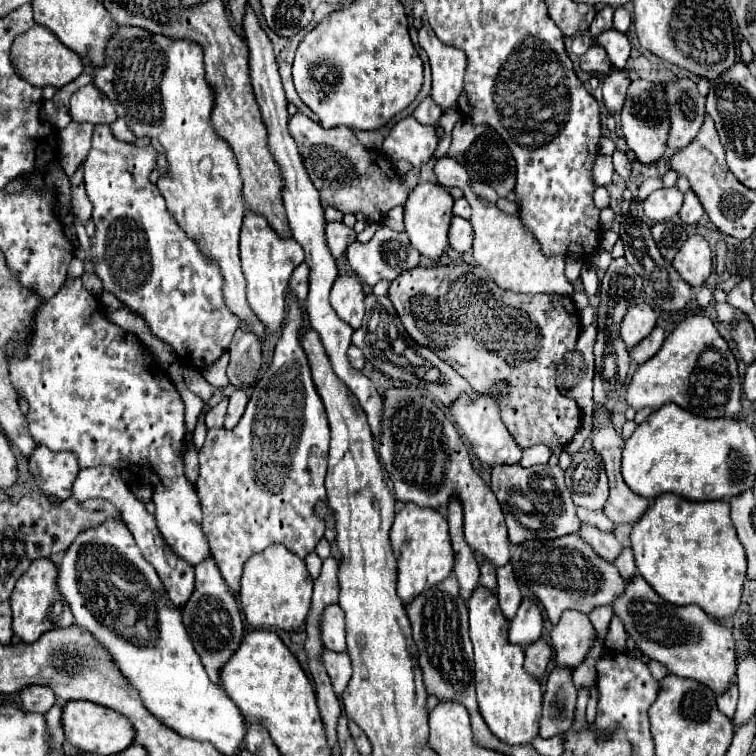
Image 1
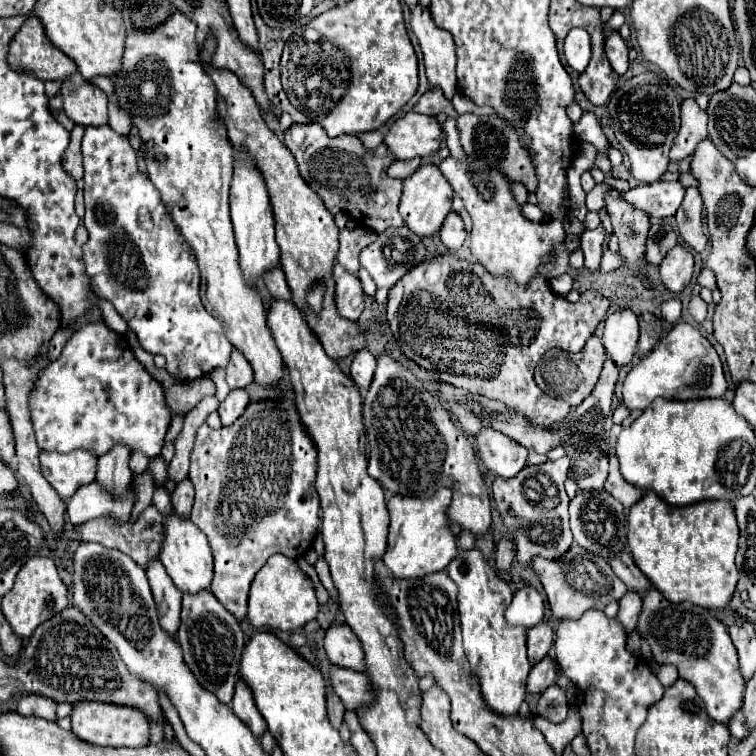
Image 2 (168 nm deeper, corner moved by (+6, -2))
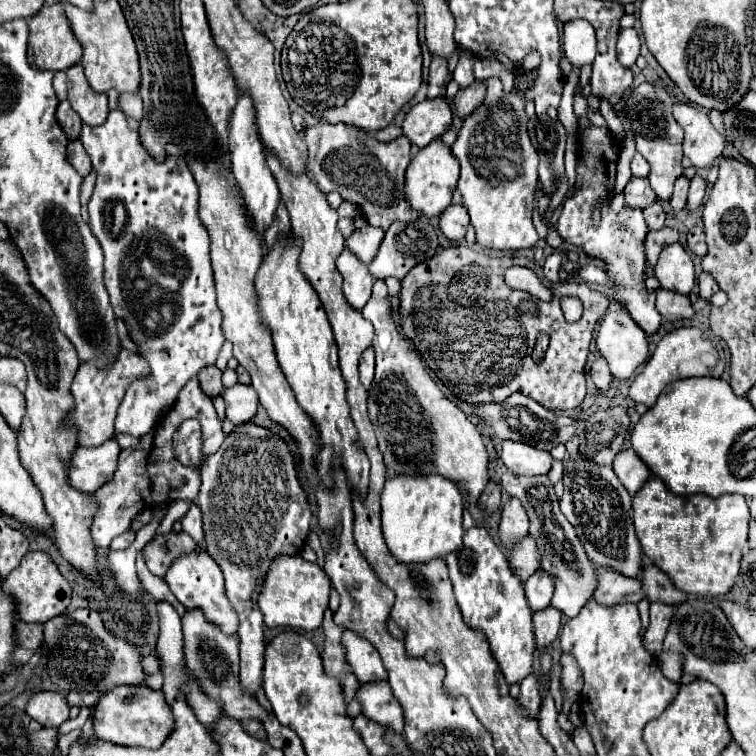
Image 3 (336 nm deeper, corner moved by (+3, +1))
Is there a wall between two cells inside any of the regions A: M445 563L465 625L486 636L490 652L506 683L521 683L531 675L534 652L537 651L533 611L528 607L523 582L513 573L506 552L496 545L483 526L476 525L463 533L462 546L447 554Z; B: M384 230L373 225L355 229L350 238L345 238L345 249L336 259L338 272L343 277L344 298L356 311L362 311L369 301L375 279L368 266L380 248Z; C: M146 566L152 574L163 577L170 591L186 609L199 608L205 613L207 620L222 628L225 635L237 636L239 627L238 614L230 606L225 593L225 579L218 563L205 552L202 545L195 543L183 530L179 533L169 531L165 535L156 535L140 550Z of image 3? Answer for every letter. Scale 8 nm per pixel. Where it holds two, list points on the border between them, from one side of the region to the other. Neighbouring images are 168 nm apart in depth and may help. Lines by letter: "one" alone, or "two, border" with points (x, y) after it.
A: one
B: two, border (345, 248), (356, 257), (367, 266)
C: two, border (198, 545), (194, 549), (180, 554), (169, 565), (163, 578)

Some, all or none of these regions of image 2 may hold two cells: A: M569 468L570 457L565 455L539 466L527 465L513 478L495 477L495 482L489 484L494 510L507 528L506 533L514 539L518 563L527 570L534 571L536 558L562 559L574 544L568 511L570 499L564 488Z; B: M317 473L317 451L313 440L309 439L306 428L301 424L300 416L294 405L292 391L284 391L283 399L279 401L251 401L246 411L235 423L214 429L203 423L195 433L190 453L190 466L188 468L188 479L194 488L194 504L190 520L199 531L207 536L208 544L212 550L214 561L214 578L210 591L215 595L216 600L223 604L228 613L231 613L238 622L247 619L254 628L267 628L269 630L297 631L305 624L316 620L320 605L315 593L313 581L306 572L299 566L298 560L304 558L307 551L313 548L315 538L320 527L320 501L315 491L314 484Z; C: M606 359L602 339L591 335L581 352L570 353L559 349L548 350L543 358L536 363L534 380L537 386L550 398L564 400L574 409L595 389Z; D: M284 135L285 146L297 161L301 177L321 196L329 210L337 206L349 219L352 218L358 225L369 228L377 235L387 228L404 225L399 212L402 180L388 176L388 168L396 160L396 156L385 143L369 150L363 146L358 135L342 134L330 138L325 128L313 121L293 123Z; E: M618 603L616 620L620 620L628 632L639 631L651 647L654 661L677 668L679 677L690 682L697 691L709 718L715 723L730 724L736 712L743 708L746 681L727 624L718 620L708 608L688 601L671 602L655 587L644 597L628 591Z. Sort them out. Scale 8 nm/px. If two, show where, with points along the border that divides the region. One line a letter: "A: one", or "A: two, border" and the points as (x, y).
A: one
B: two, border (297, 561), (282, 553), (274, 553), (261, 566), (249, 586), (246, 618)
C: one
D: one
E: two, border (642, 597), (639, 613), (637, 628)

